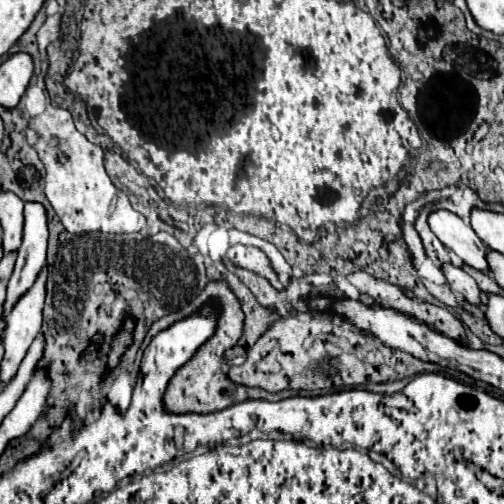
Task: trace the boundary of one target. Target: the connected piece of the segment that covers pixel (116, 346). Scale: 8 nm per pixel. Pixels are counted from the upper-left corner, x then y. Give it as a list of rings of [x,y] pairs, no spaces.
[[[128,318],[120,330],[120,334],[116,334],[116,338],[112,340],[110,346],[110,354],[108,354],[108,370],[114,368],[120,362],[120,356],[126,352],[128,342],[132,340],[132,318]]]

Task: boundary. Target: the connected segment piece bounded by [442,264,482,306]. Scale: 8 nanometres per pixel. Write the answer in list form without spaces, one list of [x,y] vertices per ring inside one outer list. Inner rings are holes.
[[[444,264],[442,268],[444,268],[444,276],[446,276],[446,280],[454,292],[462,294],[466,298],[466,302],[470,302],[474,306],[482,304],[480,302],[480,288],[472,276],[468,276],[462,268],[456,268],[452,264]]]

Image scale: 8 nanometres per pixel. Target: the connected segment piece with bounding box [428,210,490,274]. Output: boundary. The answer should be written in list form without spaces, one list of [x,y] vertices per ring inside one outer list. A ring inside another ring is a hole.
[[[448,210],[432,212],[428,216],[428,224],[430,224],[432,232],[440,238],[440,242],[446,248],[454,250],[464,260],[464,264],[468,264],[484,274],[490,272],[490,266],[486,260],[488,248],[476,236],[476,232],[472,230],[470,224],[466,224],[462,218],[458,218],[456,214],[452,214]]]

